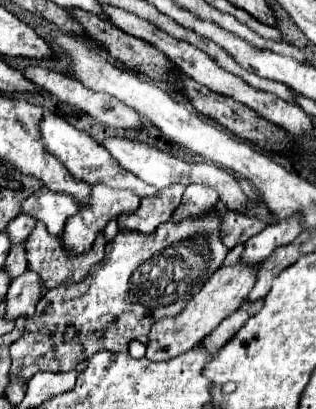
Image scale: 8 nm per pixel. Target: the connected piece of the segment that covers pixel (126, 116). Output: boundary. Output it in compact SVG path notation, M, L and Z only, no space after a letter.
M27 66L27 68L23 70L23 74L25 74L27 80L35 82L35 86L39 86L41 90L49 92L51 96L59 98L61 102L67 102L67 104L71 104L71 106L87 112L89 116L97 118L97 120L99 120L101 124L105 124L105 126L121 128L121 130L127 130L127 128L141 130L141 126L143 126L143 122L141 122L141 118L139 118L139 114L137 114L135 110L131 110L129 106L125 106L123 102L119 102L117 98L113 98L113 96L109 96L109 94L93 92L91 88L83 86L83 84L81 84L79 80L75 80L75 78L69 78L69 76L65 76L65 74L59 74L59 72L51 70L51 68L43 68L43 66Z

